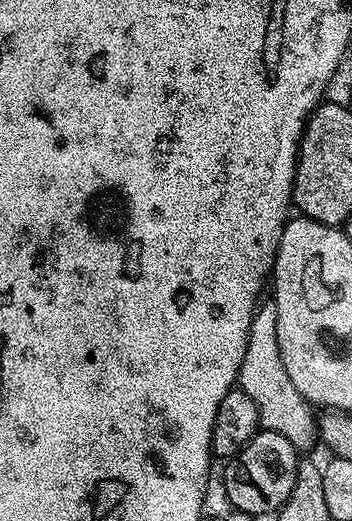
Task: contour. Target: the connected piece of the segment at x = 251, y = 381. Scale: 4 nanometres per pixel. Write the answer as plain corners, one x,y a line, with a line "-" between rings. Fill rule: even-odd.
263,302
254,312
237,386
248,393
252,401
256,401
258,421
265,430
288,437
290,444
300,453
313,449
314,443
316,445
316,417
310,413
311,404
307,403
300,389
292,385
292,377
288,377
284,369
284,361
280,357
280,341
276,337
276,309
273,302

